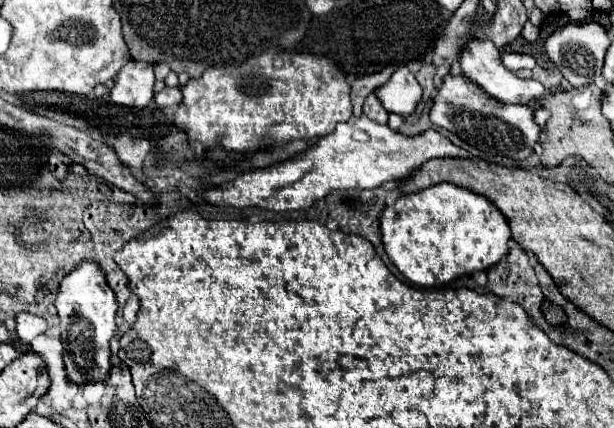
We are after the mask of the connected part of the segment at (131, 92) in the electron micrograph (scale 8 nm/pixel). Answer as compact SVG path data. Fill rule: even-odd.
M130 61L120 73L110 91L110 101L120 107L144 109L152 101L154 71L152 65L142 61Z

